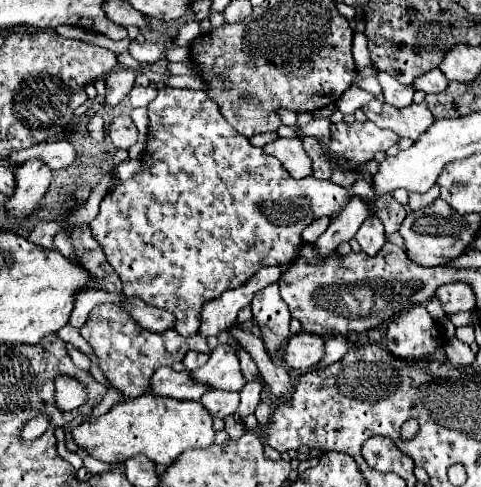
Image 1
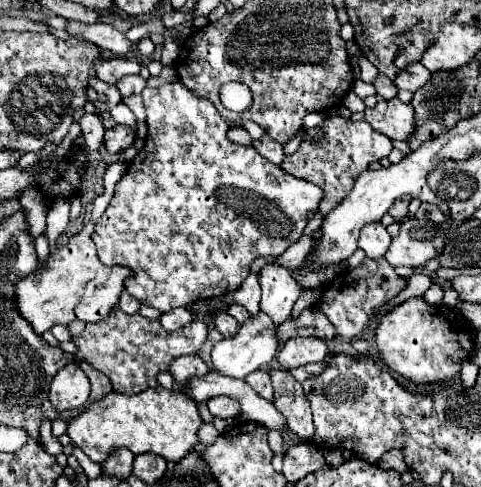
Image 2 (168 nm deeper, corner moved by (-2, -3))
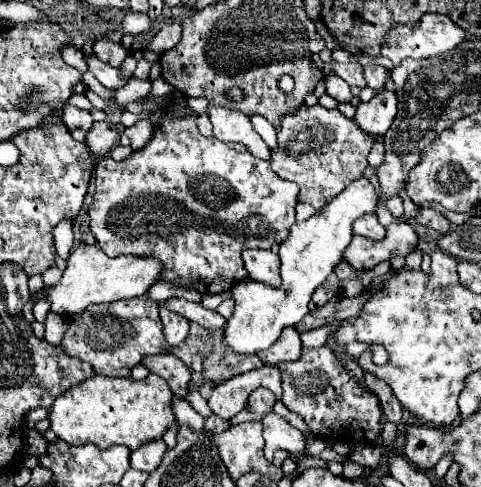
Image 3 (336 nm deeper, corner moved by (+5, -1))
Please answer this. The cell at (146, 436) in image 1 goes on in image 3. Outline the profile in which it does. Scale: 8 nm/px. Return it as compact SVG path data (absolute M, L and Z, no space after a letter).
M148 374L140 382L132 378L92 376L60 394L50 408L48 420L52 432L68 444L90 442L102 450L124 444L136 450L144 442L162 438L164 430L174 422L170 398L172 390L156 374Z

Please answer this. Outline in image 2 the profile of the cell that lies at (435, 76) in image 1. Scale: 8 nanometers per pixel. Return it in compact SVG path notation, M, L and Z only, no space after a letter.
M415 62L415 64L407 66L407 70L403 70L403 74L399 74L399 78L393 80L393 82L395 82L395 86L399 86L399 90L417 92L417 90L423 88L427 82L431 82L431 76L433 76L433 74L431 74L423 64Z

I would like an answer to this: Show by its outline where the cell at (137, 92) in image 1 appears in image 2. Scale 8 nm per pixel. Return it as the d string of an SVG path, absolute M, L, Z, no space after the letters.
M135 74L135 76L127 76L127 78L123 78L121 82L119 82L119 92L121 92L121 96L123 98L127 98L127 96L135 96L135 94L141 94L143 92L143 88L145 88L145 80L139 76L139 74Z

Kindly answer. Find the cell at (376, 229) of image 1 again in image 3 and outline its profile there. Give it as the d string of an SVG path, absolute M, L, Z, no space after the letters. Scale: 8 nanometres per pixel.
M366 214L366 216L360 216L354 224L354 234L360 234L360 236L366 236L366 238L372 238L372 240L382 240L386 236L386 230L384 226L378 222L376 214Z

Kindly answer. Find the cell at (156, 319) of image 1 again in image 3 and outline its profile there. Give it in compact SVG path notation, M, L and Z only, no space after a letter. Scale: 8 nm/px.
M160 308L160 318L162 318L162 326L164 326L164 338L168 346L176 346L182 344L184 338L188 336L188 328L190 322L186 318L180 318L174 312L168 312L166 308Z

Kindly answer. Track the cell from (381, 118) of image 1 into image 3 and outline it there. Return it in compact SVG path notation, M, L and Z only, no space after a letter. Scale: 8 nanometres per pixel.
M380 90L370 102L360 102L356 106L354 120L368 134L384 134L396 116L396 104L394 92Z

